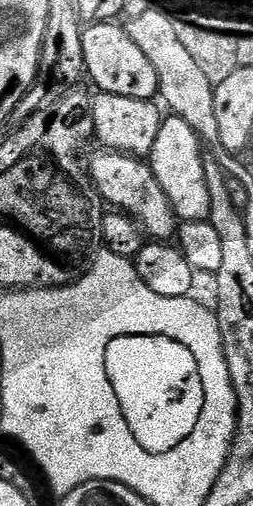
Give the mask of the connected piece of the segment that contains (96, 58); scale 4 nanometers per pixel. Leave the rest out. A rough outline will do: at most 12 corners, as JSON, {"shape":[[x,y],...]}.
{"shape":[[92,22],[84,71],[99,91],[151,100],[149,59],[116,22]]}

